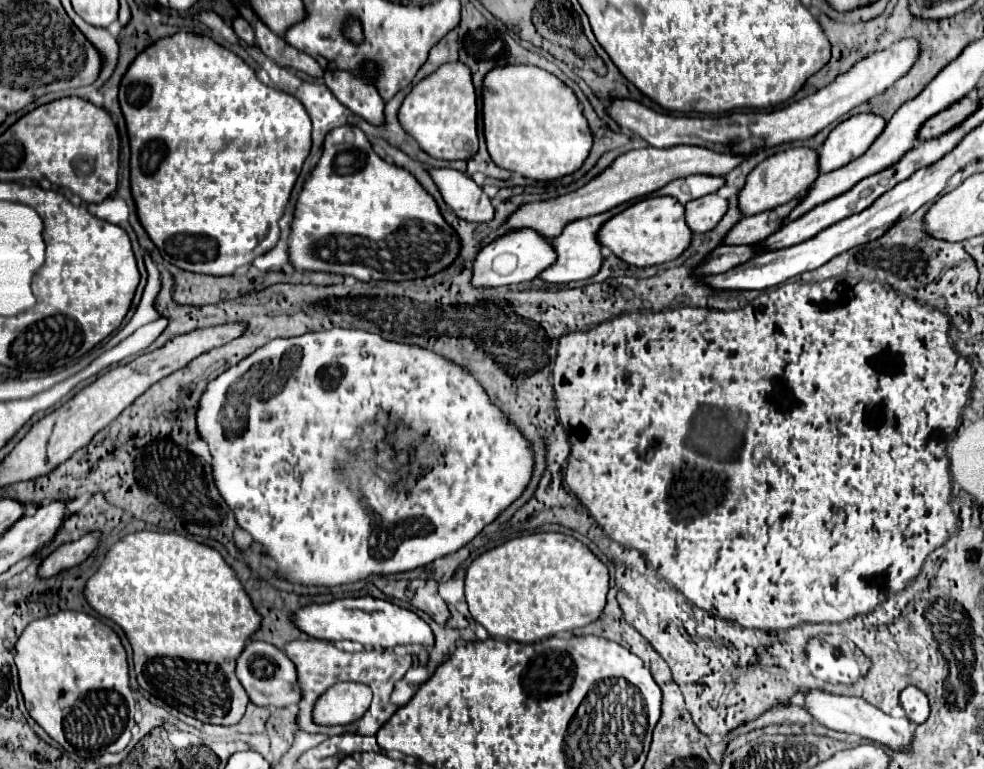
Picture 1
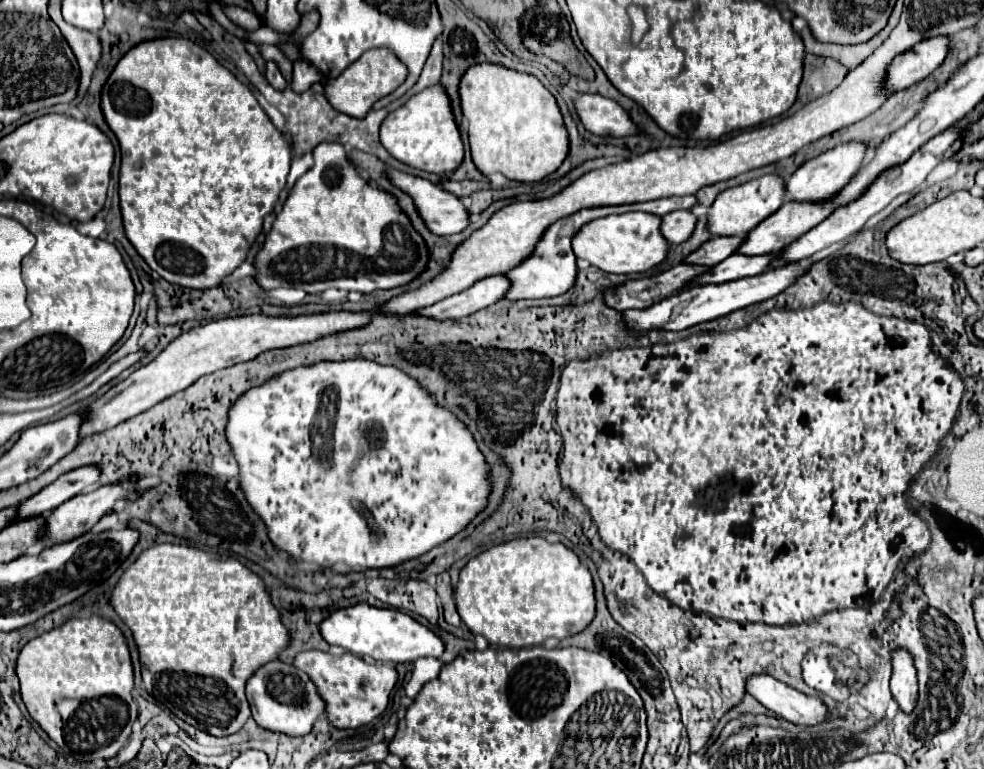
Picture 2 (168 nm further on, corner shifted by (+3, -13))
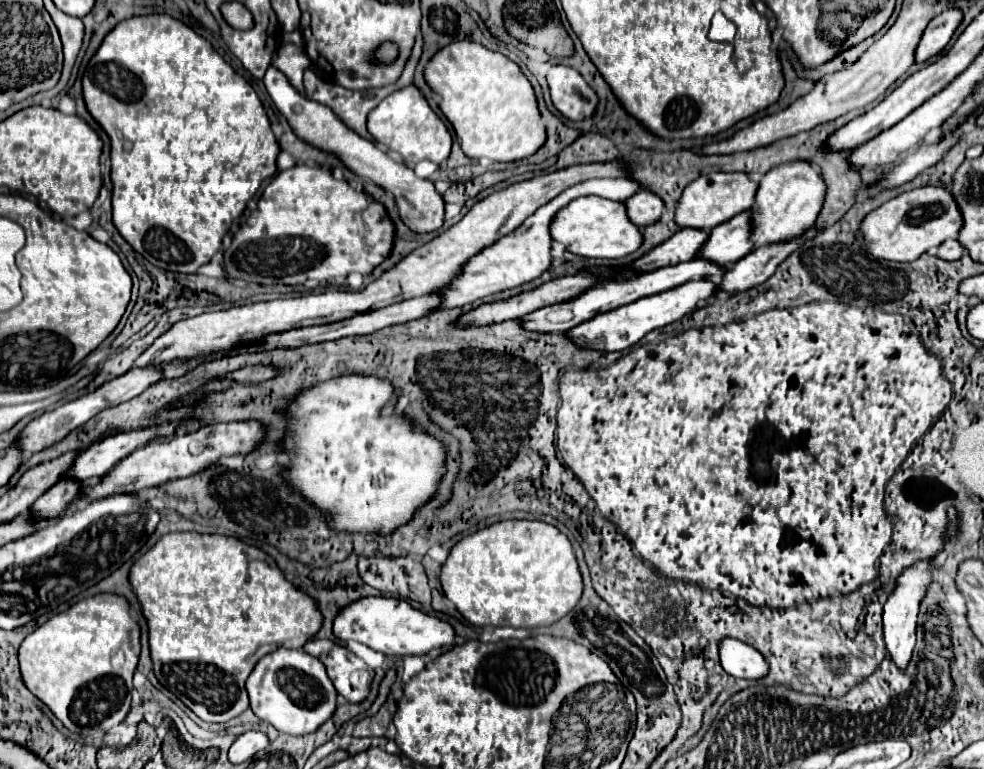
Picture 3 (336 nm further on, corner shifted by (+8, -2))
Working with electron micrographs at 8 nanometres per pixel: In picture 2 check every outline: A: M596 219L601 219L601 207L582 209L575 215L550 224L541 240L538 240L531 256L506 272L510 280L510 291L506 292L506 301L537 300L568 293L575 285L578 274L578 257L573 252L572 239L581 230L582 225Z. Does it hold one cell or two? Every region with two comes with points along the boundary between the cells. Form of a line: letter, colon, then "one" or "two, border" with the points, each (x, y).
A: one

